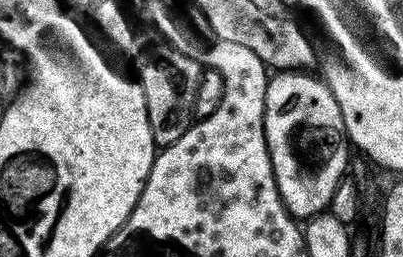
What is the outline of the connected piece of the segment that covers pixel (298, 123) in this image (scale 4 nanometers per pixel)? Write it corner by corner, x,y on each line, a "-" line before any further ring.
280,71
269,76
264,108
264,134
270,151
270,163
278,195
293,219
311,219
325,212
332,204
332,196
340,181
345,180
348,169
350,142
344,132
342,111
334,99
327,80
311,77
308,71

